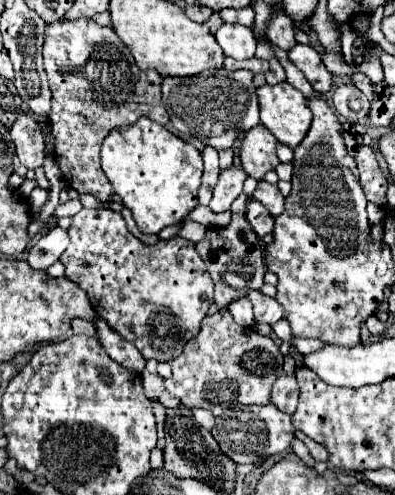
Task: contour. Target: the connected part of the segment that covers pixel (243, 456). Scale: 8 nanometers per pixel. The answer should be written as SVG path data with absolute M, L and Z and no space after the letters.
M267 403L263 407L253 407L251 411L243 411L239 417L233 419L217 419L211 433L215 441L219 443L219 449L233 461L233 463L255 463L259 459L265 459L267 455L279 455L291 447L293 441L293 425L291 417L283 411L279 411L273 403Z

